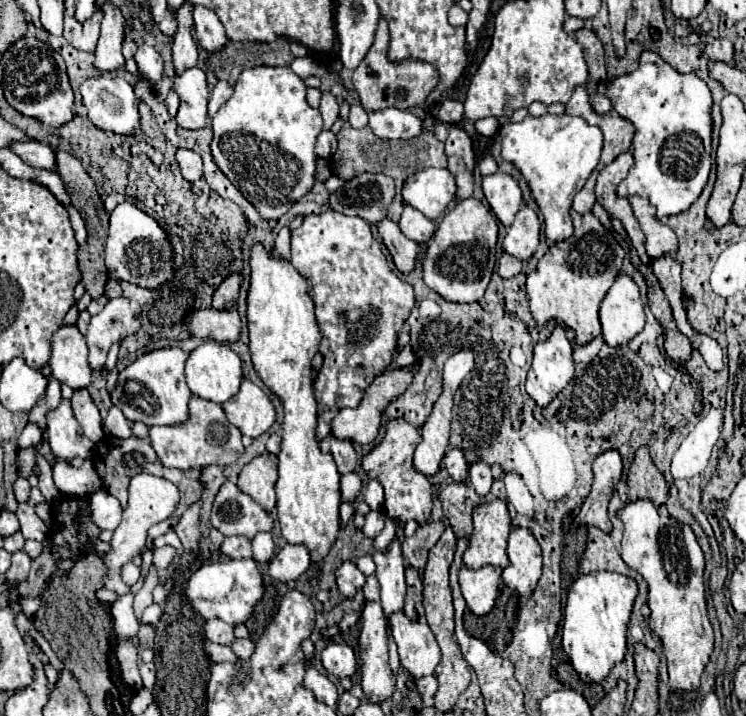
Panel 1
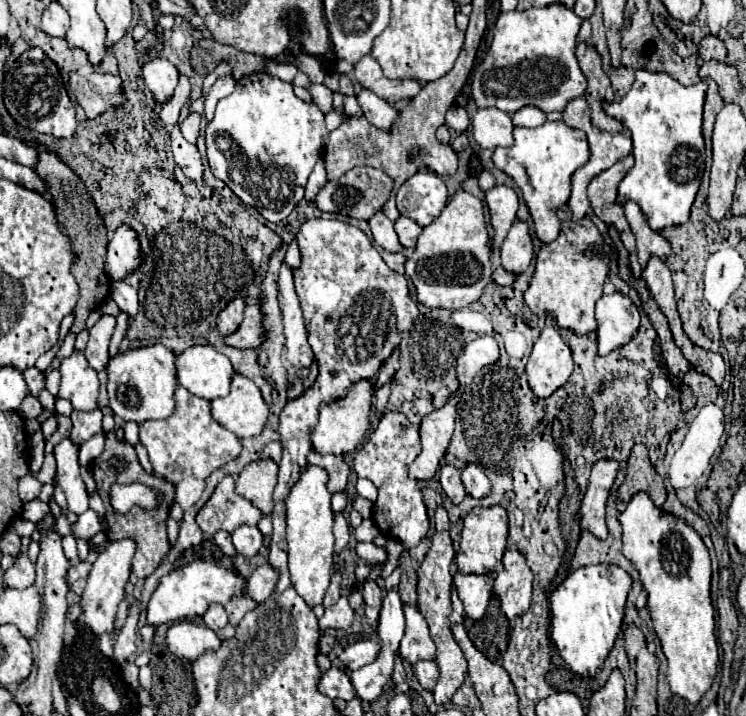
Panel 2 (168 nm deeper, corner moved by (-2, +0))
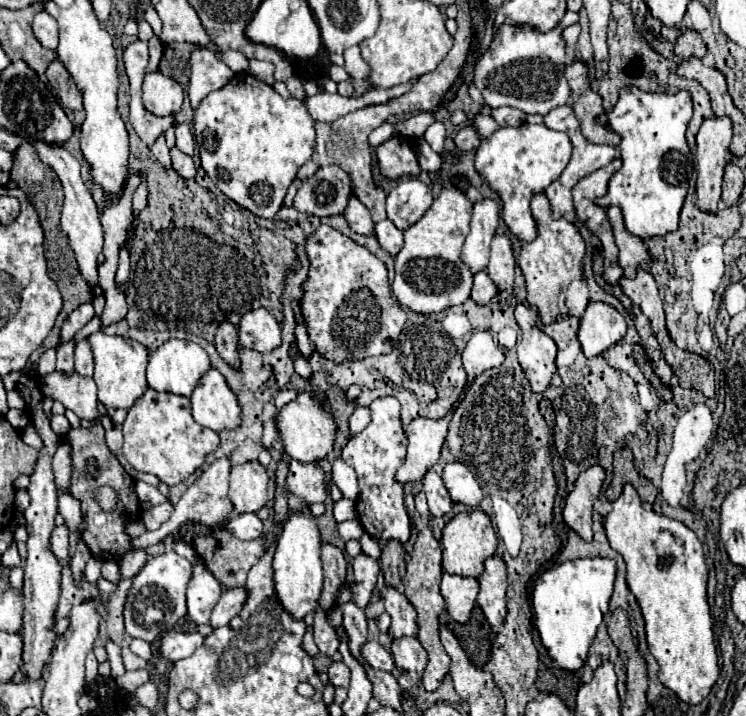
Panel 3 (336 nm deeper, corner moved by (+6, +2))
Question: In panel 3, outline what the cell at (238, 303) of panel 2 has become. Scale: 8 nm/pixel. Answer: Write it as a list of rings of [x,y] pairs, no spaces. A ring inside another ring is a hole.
[[[222,322],[216,330],[216,340],[214,340],[216,352],[220,354],[220,358],[230,364],[232,368],[240,370],[240,344],[238,344],[238,332],[230,322]]]

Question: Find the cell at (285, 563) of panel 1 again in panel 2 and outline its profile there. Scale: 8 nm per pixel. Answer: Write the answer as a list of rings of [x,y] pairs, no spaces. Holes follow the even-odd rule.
[[[268,564],[258,566],[252,572],[252,576],[248,578],[246,594],[250,598],[254,598],[258,604],[262,604],[272,594],[272,590],[276,588],[276,578],[280,578],[280,576],[276,574],[276,570],[272,570],[272,566],[268,566]]]

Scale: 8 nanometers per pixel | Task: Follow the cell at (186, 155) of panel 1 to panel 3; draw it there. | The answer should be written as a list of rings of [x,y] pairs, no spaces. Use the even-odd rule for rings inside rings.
[[[178,148],[170,150],[172,156],[172,168],[182,176],[182,178],[194,178],[196,176],[196,168],[190,156],[186,156],[184,152],[180,152]]]

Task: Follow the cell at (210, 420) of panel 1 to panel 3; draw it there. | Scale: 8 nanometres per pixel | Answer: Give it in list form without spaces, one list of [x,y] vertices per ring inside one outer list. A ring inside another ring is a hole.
[[[148,388],[144,396],[140,396],[140,400],[136,400],[136,404],[128,410],[122,432],[122,454],[126,462],[134,470],[158,476],[168,486],[180,484],[194,474],[202,466],[206,454],[214,452],[220,444],[216,432],[196,424],[192,418],[190,398],[170,392],[156,392],[152,388]]]

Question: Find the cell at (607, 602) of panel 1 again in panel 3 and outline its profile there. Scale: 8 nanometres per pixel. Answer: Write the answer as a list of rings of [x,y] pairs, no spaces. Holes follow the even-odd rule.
[[[578,558],[546,570],[532,586],[534,622],[550,658],[564,670],[584,666],[588,648],[602,624],[604,610],[612,596],[616,562],[610,558]]]

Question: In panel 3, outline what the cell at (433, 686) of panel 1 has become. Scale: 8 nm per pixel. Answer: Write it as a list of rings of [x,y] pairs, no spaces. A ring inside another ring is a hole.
[[[416,636],[394,638],[392,640],[392,658],[398,668],[412,672],[416,676],[422,676],[426,662],[428,662],[428,654]]]

